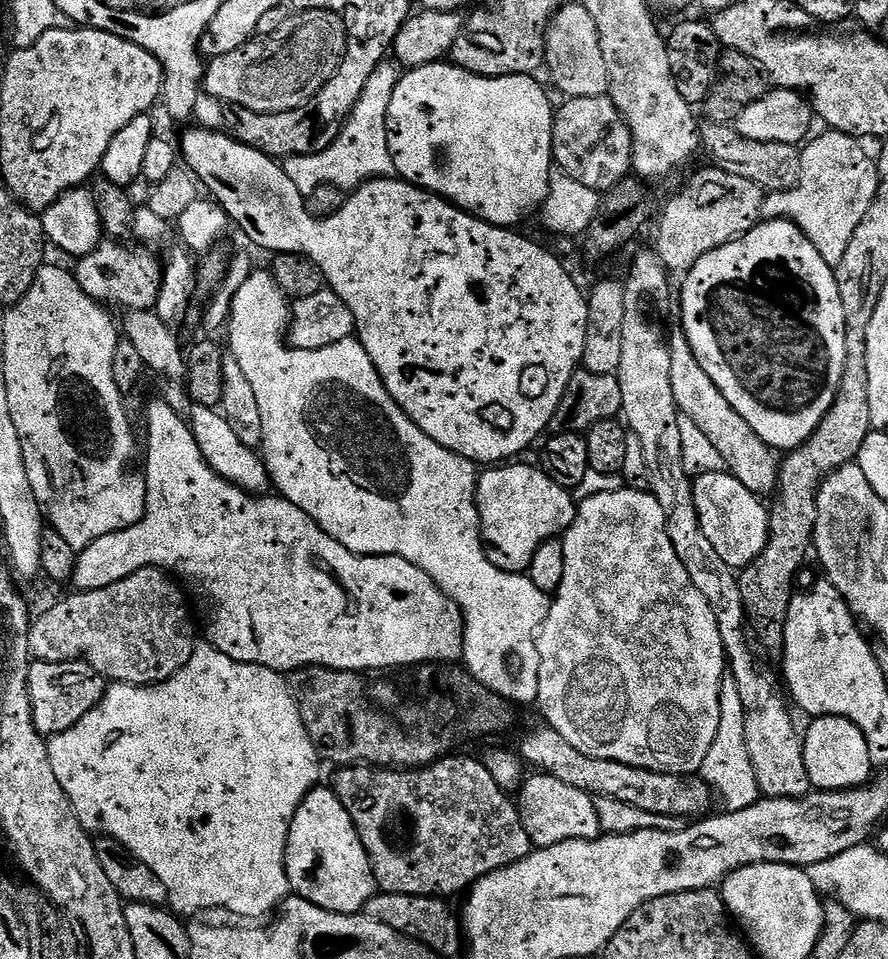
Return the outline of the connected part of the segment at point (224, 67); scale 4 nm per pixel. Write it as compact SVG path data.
M326 10L296 12L286 22L282 22L282 26L274 30L274 34L256 36L238 46L238 50L230 50L230 54L211 57L204 70L202 88L211 99L225 105L246 106L246 110L255 112L289 112L307 104L320 93L326 82L330 82L330 78L334 78L344 60L347 45L348 37L344 31L344 17L341 13Z

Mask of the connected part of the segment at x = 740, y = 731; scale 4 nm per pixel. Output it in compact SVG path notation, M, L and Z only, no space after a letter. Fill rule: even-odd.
M730 674L725 675L720 687L718 734L714 738L714 746L710 746L710 754L706 754L706 762L702 762L698 775L719 799L720 796L724 799L727 811L745 809L761 799L758 778L754 778L754 762L750 762L750 750L746 746L746 718L742 694L738 694L738 682L734 682Z

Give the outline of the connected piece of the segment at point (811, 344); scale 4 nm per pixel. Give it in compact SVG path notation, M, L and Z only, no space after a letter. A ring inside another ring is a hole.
M764 220L734 242L718 246L718 250L710 250L710 254L702 254L702 258L694 262L683 280L684 285L680 288L680 320L684 323L682 331L688 339L690 350L694 358L698 358L698 366L710 374L710 379L714 386L718 386L718 390L722 390L726 402L730 402L730 406L734 406L734 410L738 410L738 414L750 422L750 430L754 430L762 442L774 450L791 450L806 442L806 438L818 430L830 406L834 406L834 398L838 394L846 366L846 313L842 310L842 298L838 295L835 267L828 264L822 254L818 254L814 242L806 238L804 231L793 220Z

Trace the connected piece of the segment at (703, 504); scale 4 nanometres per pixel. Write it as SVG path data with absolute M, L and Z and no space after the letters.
M727 470L695 477L692 481L692 493L694 510L698 510L698 522L702 534L706 534L716 553L722 557L722 562L726 562L733 570L742 570L748 564L752 564L754 558L762 554L768 541L768 508L765 501L750 490L746 490L746 486L742 486L742 482L738 482L738 478L734 478Z

